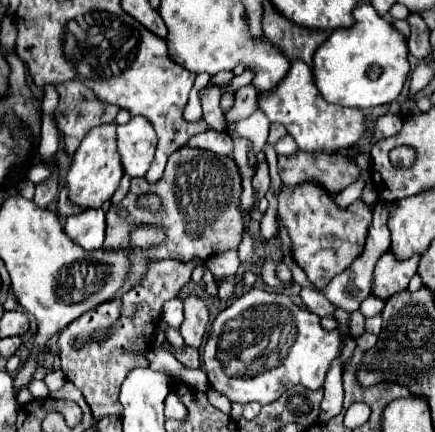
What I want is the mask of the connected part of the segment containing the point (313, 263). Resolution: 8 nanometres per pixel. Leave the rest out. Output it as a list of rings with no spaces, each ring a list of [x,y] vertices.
[[[299,183],[295,187],[281,185],[279,191],[279,217],[293,243],[291,255],[317,289],[323,289],[361,255],[371,225],[371,213],[371,207],[361,199],[351,203],[351,207],[337,207],[335,197],[327,195],[317,183]]]

